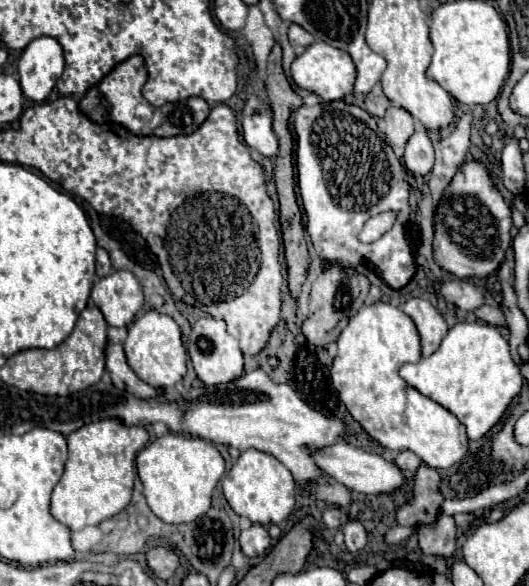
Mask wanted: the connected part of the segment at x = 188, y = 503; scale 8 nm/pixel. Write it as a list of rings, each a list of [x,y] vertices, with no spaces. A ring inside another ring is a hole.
[[[163,434],[137,454],[137,474],[155,516],[169,524],[193,522],[211,506],[211,492],[225,472],[225,462],[211,440]]]

